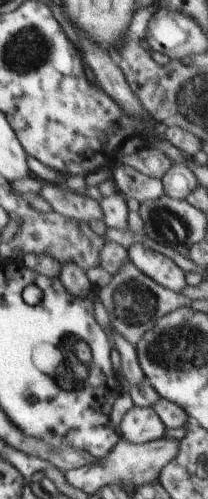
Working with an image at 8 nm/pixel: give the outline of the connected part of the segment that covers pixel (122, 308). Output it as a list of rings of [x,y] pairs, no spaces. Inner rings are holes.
[[[130,260],[118,274],[113,275],[108,286],[96,288],[95,293],[102,299],[106,310],[108,310],[112,327],[133,345],[156,324],[162,315],[184,305],[190,306],[192,302],[188,297],[159,285],[147,274],[138,270]]]

